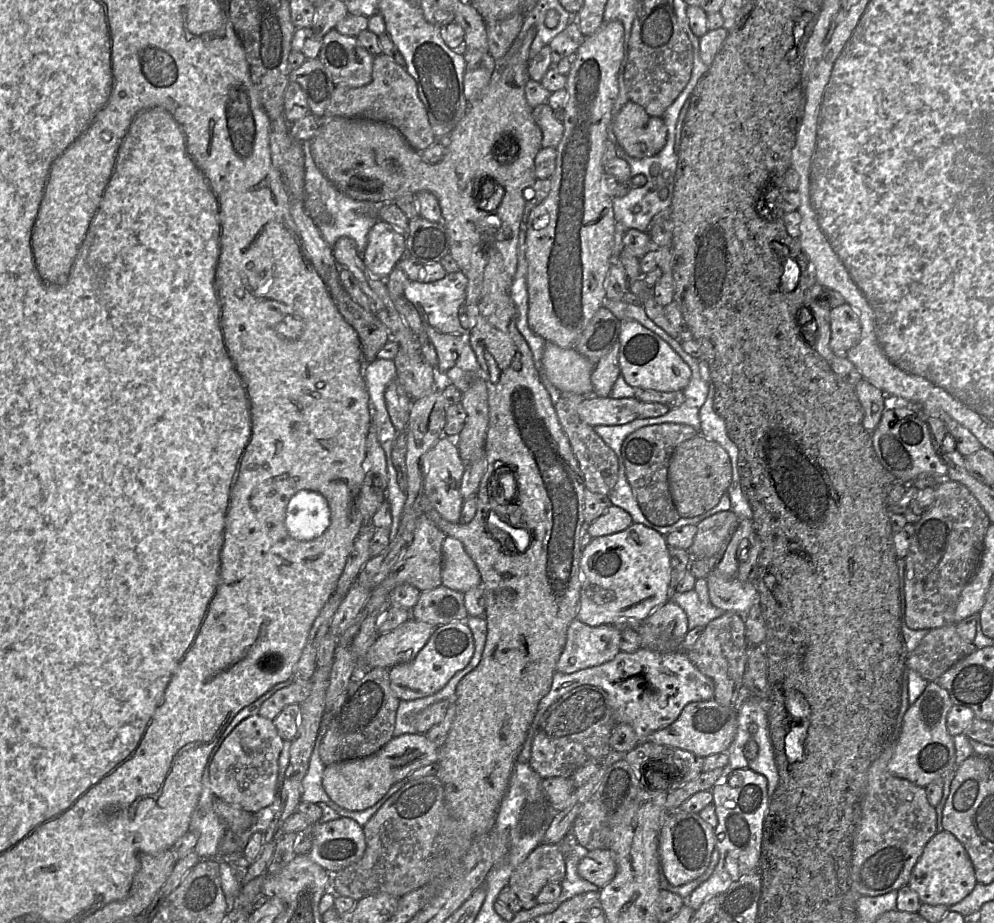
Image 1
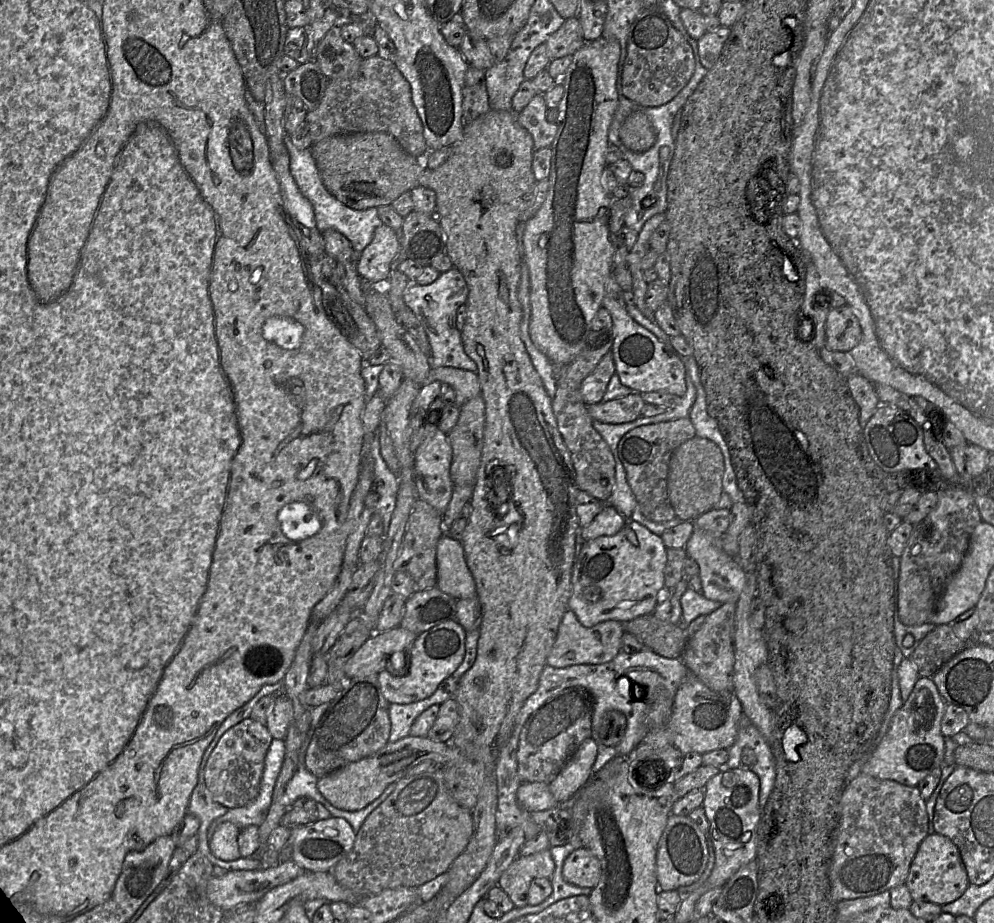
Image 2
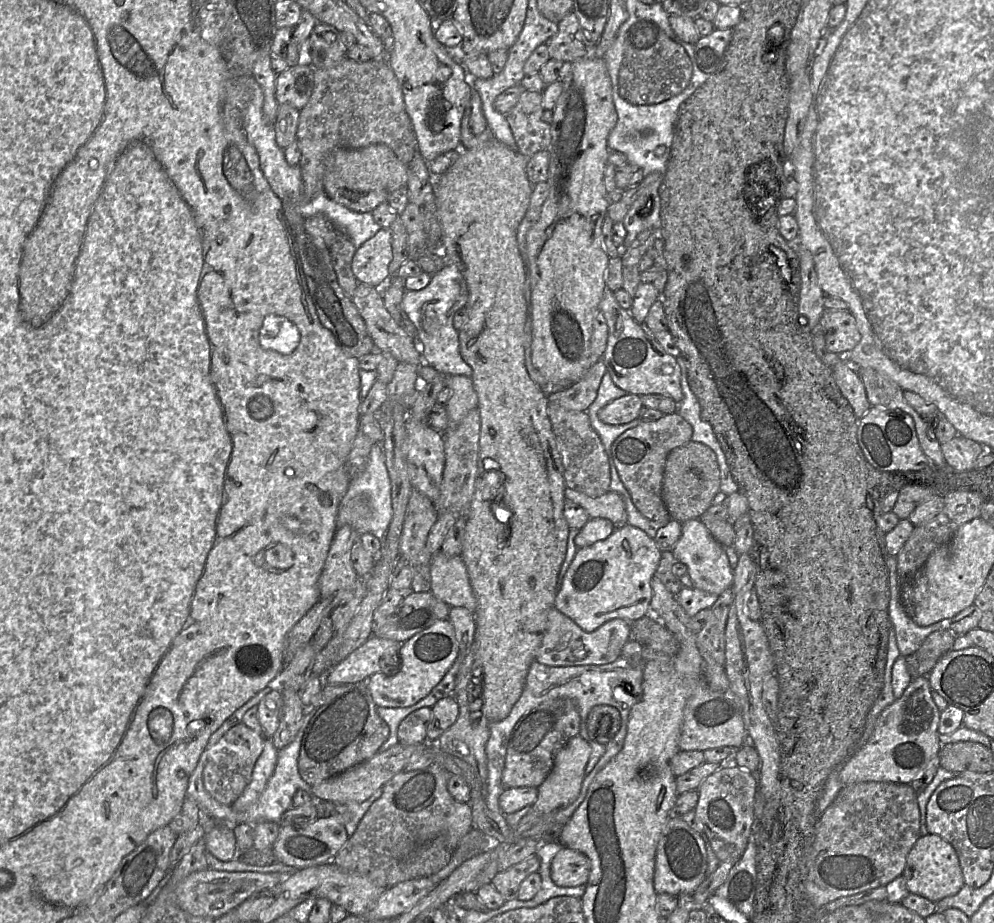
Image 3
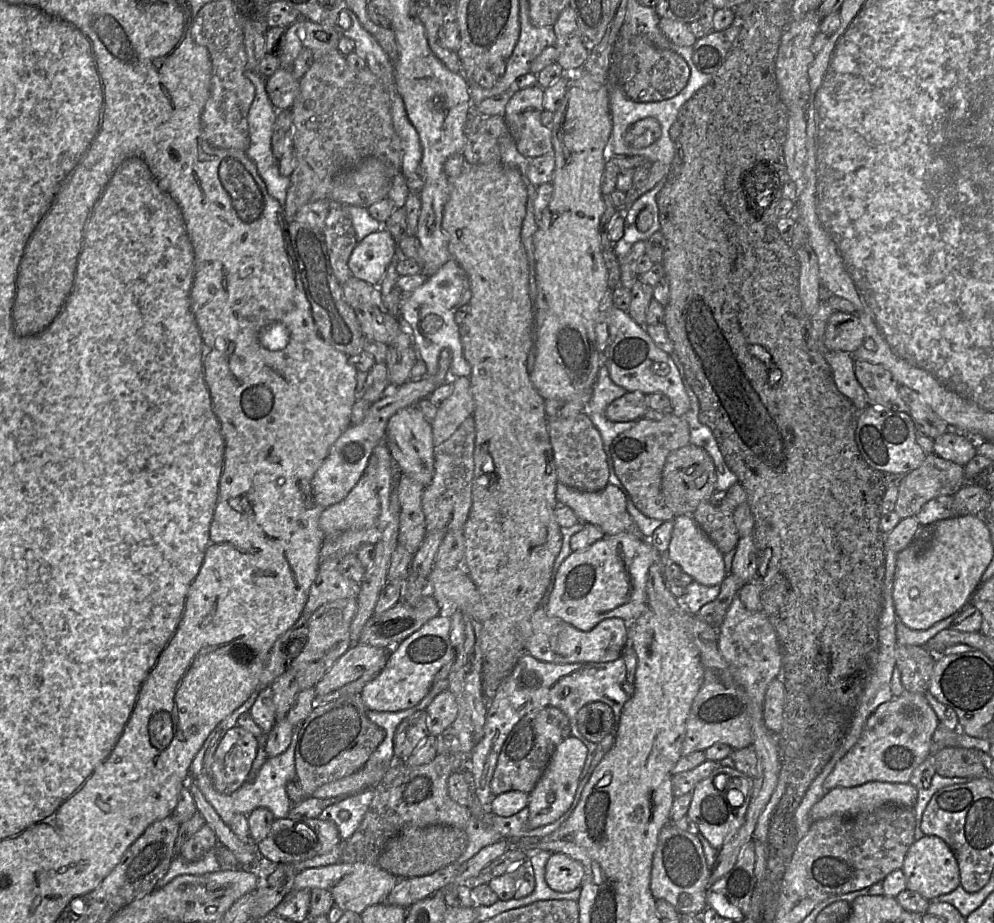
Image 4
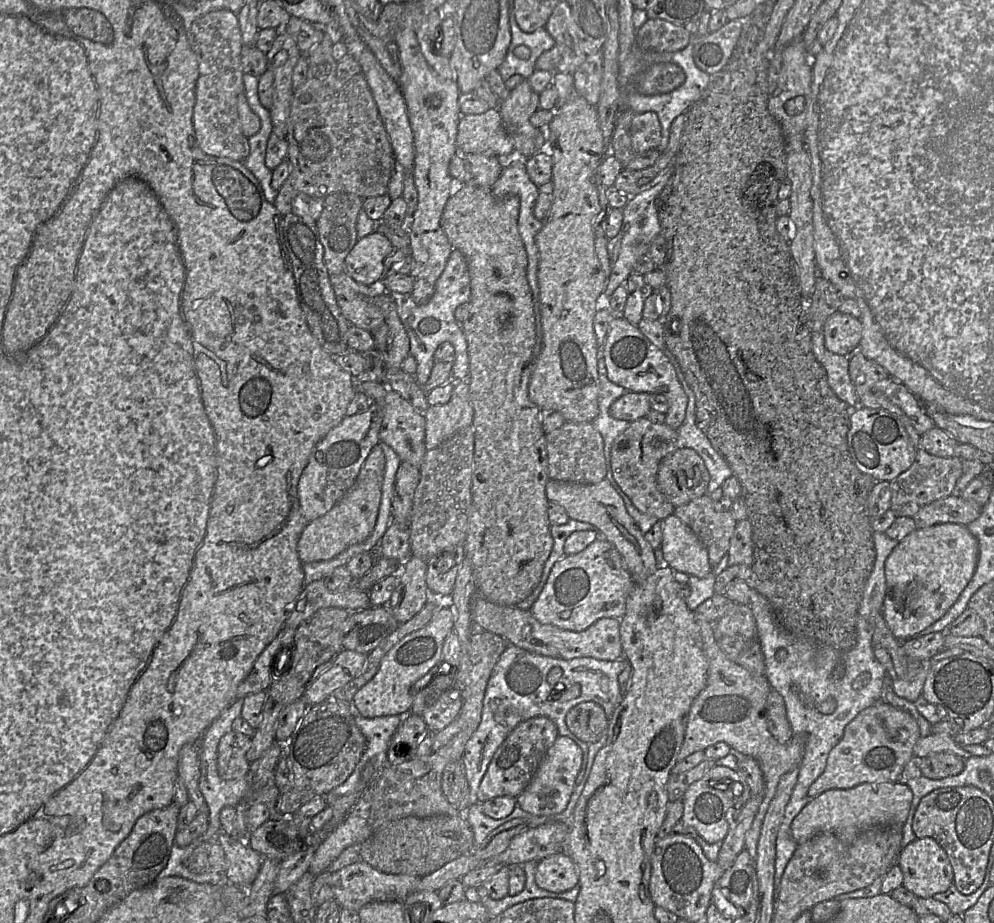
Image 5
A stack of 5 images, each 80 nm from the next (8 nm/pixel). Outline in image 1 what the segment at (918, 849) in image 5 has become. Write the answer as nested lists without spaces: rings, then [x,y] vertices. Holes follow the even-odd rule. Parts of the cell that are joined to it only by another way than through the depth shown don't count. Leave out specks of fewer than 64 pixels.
[[[943,830],[938,831],[925,845],[907,884],[917,894],[921,904],[947,907],[961,901],[975,885],[974,868],[964,846],[954,835]]]

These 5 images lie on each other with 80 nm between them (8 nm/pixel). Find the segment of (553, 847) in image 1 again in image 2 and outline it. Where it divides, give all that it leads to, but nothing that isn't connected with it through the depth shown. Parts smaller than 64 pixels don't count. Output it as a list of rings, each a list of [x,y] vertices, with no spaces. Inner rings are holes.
[[[548,849],[518,856],[503,872],[497,885],[507,893],[516,907],[529,905],[527,892],[534,879],[550,879],[555,871],[555,862]]]

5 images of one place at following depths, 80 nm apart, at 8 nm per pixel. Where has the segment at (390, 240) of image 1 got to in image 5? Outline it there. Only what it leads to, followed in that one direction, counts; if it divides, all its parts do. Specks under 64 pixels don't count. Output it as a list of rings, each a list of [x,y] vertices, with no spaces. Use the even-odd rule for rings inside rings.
[[[375,230],[357,240],[345,257],[345,272],[360,284],[377,287],[383,279],[384,261],[394,249],[389,239]]]

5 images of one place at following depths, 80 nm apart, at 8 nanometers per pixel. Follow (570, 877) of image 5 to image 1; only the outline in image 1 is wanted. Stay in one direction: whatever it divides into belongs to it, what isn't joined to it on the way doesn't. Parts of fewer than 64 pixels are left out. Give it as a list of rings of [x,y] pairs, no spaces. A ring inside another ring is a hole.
[[[591,850],[580,859],[577,871],[582,879],[601,889],[615,877],[616,863],[609,850]]]

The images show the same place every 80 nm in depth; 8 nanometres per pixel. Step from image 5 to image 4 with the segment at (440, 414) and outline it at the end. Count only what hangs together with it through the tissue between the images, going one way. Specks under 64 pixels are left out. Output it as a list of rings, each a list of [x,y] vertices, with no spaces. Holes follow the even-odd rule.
[[[469,377],[449,379],[453,385],[451,395],[437,406],[437,413],[430,422],[433,444],[445,442],[474,412],[474,399]]]

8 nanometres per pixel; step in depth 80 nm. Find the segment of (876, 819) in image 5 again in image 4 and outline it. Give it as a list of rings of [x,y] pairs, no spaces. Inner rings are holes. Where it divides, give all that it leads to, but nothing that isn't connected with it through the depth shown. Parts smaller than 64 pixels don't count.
[[[867,782],[855,787],[837,787],[828,791],[810,810],[810,819],[816,822],[831,816],[851,817],[870,813],[885,804],[896,804],[913,808],[916,803],[917,789],[906,783]]]

